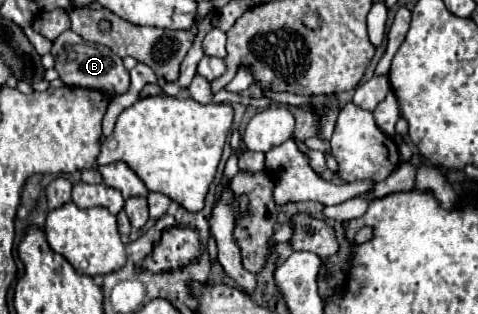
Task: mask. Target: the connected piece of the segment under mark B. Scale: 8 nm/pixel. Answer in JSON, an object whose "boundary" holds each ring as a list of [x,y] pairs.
{"boundary":[[[65,30],[53,42],[51,54],[55,58],[55,70],[59,72],[59,78],[67,86],[93,88],[93,90],[107,92],[111,96],[119,96],[119,94],[127,92],[127,88],[129,88],[129,70],[123,66],[123,60],[117,54],[113,54],[107,46],[99,46],[99,44],[85,42],[73,30]]]}

